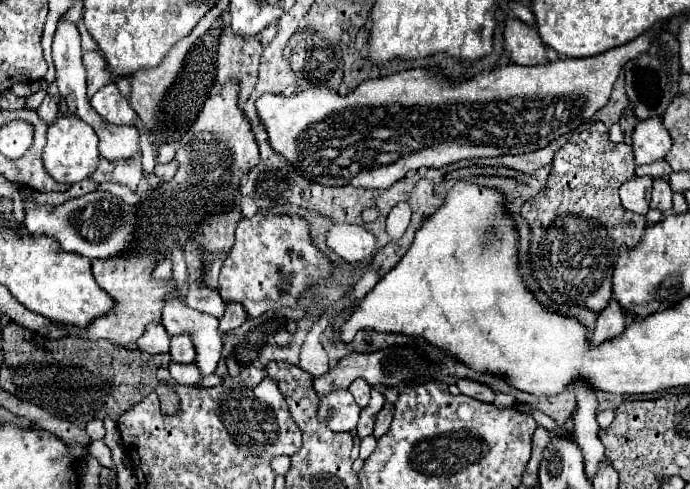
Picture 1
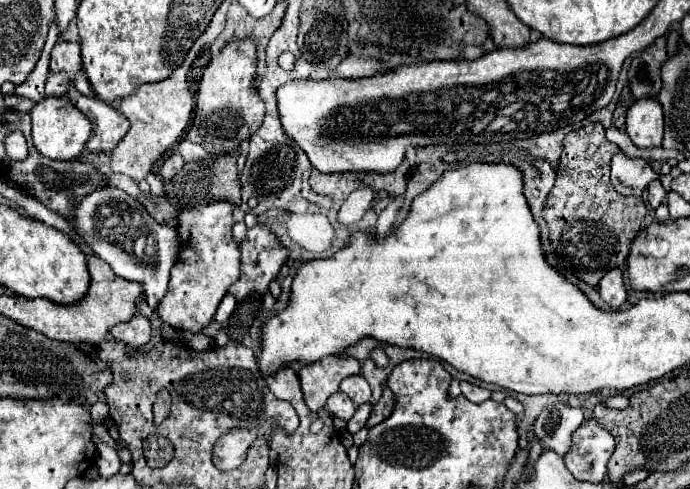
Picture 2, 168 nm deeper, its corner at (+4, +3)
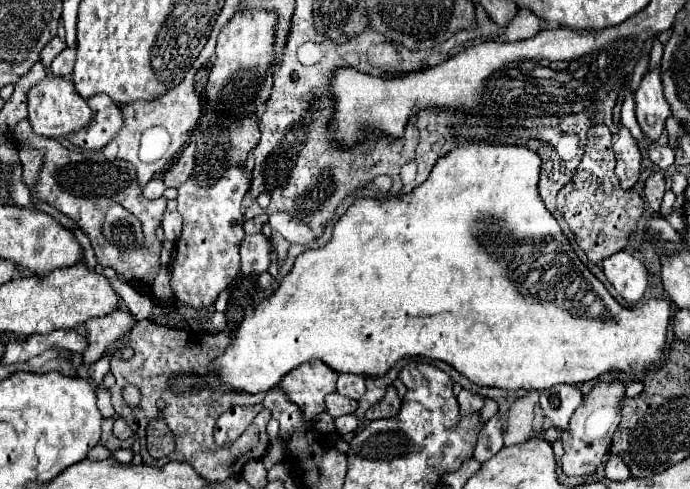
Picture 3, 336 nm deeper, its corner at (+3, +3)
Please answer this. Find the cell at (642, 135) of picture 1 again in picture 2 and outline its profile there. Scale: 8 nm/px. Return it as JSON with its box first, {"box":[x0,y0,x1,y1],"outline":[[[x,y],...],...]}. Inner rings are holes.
{"box":[626,97,664,147],"outline":[[[654,97],[634,101],[626,115],[626,133],[636,147],[660,147],[664,135],[662,105]]]}

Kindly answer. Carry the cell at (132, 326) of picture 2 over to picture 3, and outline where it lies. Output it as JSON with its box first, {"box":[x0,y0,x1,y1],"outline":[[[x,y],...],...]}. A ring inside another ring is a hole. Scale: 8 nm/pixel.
{"box":[83,309,135,363],"outline":[[[117,309],[117,311],[113,311],[113,313],[109,313],[109,315],[105,315],[105,317],[93,317],[93,319],[89,319],[87,323],[85,323],[85,327],[87,327],[87,341],[89,341],[89,347],[87,347],[87,351],[83,353],[83,361],[85,363],[95,363],[95,361],[99,361],[101,357],[103,357],[103,353],[105,353],[105,349],[113,343],[113,341],[117,341],[117,339],[121,339],[125,333],[129,333],[133,327],[135,327],[135,317],[131,315],[131,313],[127,313],[127,311],[121,311],[121,309]]]}

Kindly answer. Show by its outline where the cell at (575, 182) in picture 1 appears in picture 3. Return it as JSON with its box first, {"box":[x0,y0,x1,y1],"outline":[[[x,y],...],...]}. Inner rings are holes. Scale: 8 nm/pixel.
{"box":[557,125,645,265],"outline":[[[593,125],[589,131],[587,131],[587,145],[585,145],[585,153],[581,157],[581,163],[573,175],[573,179],[557,193],[557,209],[563,213],[567,225],[571,227],[575,239],[577,239],[577,245],[585,251],[587,259],[595,265],[599,265],[603,259],[619,253],[625,249],[629,237],[635,233],[635,227],[645,211],[645,205],[643,205],[643,199],[641,195],[635,191],[635,189],[621,189],[619,187],[619,179],[615,177],[615,155],[613,155],[613,141],[611,141],[611,131],[607,129],[607,125]]]}

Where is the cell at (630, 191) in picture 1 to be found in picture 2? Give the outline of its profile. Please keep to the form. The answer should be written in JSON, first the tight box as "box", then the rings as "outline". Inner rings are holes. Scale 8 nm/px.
{"box":[612,151,656,195],"outline":[[[618,151],[612,157],[612,185],[622,195],[632,195],[632,187],[628,187],[628,179],[654,179],[656,173],[644,159],[634,159]]]}

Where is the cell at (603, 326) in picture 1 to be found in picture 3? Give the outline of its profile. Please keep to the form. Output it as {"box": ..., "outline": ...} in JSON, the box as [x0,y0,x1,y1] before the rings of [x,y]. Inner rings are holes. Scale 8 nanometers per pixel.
{"box":[603,251,647,303],"outline":[[[621,251],[603,261],[603,271],[615,291],[629,303],[639,301],[647,287],[647,269],[633,255]]]}

